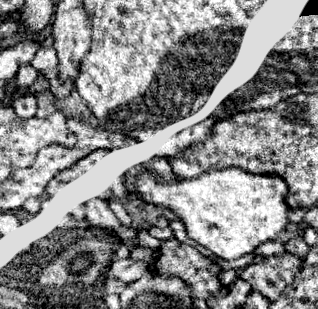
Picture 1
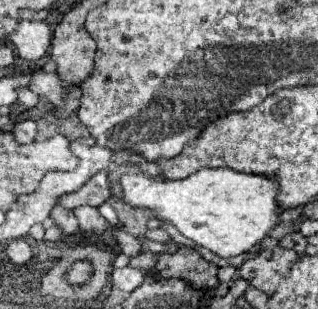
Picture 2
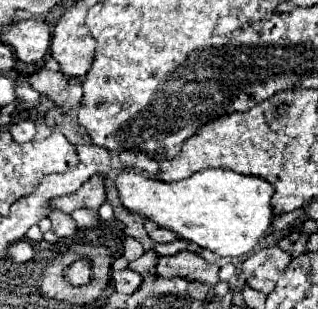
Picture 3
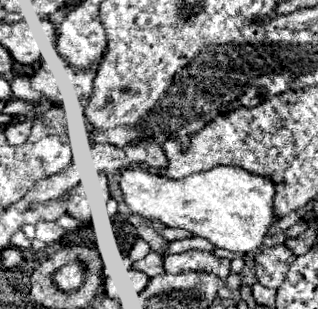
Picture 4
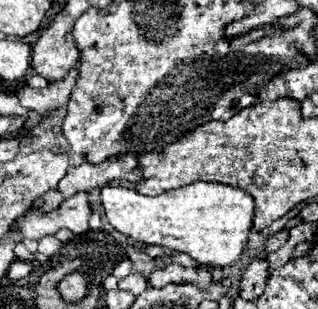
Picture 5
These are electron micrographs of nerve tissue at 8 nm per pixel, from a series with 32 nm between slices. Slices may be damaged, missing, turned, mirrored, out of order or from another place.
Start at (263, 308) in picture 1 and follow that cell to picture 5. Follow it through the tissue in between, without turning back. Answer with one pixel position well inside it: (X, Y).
(241, 307)

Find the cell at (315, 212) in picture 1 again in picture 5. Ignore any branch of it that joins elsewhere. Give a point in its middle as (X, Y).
(312, 214)

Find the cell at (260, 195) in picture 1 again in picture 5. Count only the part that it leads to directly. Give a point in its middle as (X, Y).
(210, 221)

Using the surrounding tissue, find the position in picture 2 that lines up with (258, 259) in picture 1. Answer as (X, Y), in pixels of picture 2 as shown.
(256, 255)

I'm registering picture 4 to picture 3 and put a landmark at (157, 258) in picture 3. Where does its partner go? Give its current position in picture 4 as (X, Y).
(165, 255)

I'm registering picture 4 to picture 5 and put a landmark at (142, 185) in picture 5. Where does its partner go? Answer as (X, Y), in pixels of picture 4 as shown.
(163, 169)

